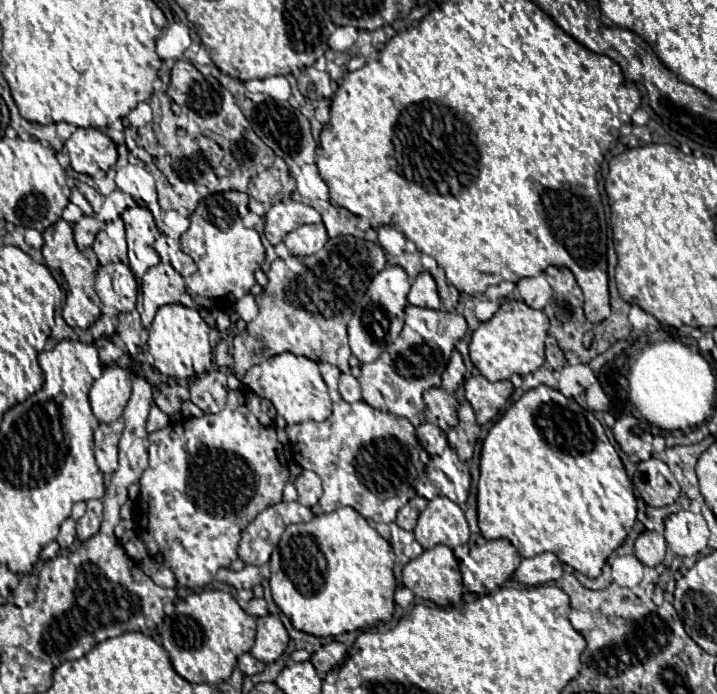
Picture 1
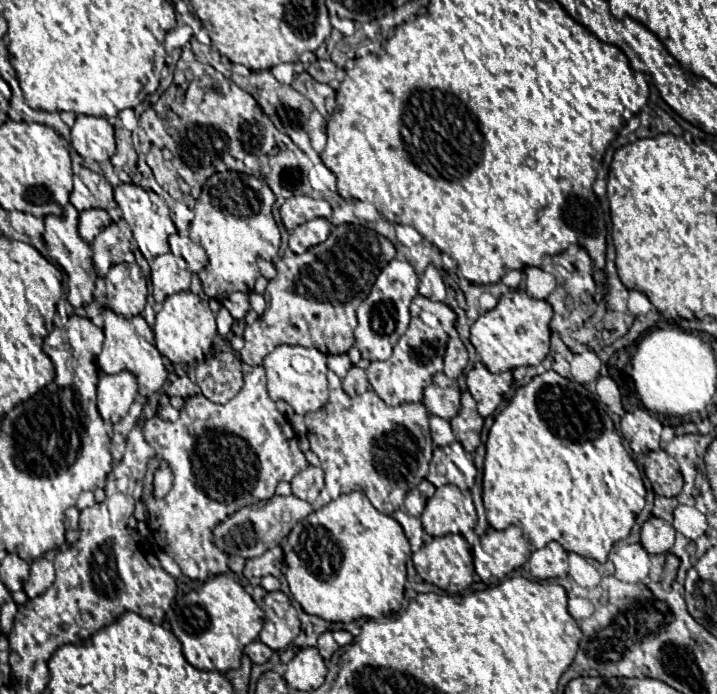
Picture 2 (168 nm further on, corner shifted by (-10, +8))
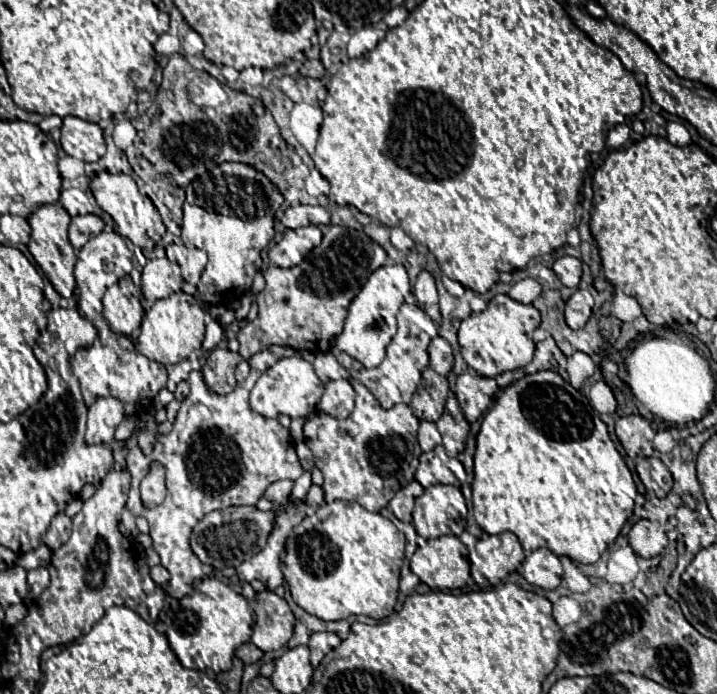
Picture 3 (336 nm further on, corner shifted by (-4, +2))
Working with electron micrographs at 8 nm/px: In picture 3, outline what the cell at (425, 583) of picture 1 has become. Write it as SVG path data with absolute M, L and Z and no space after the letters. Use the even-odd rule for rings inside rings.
M454 536L426 540L410 558L412 572L434 590L456 590L470 580L466 546Z

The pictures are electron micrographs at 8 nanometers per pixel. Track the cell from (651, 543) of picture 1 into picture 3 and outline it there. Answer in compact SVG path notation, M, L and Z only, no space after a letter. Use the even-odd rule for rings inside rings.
M641 519L632 526L628 534L628 542L638 556L654 558L668 546L667 533L673 528L670 522L667 522L665 526L660 526L658 522Z

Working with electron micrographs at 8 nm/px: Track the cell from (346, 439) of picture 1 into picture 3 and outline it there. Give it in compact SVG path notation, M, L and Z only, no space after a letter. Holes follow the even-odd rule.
M350 378L350 384L356 390L354 412L346 420L318 414L304 424L304 438L324 474L326 502L354 500L370 512L380 512L406 482L414 480L418 456L422 454L416 440L418 418L408 404L384 410L360 380Z

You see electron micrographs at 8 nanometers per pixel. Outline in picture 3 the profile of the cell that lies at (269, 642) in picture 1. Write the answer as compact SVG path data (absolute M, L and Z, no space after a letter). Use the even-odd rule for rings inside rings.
M264 590L250 600L250 608L256 614L250 642L264 652L280 650L290 640L294 630L294 614L288 602L272 590Z

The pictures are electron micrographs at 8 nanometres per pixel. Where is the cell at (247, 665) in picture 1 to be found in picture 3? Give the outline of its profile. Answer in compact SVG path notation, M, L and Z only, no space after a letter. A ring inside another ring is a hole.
M246 642L246 644L242 644L242 646L238 646L236 648L236 656L244 662L244 664L254 664L254 662L258 662L260 658L262 658L262 650L258 648L258 646L254 646L252 642Z

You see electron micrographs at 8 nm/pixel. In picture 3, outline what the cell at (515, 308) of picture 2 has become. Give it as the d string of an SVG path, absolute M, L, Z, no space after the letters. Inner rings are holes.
M496 294L488 308L480 314L470 314L462 320L458 330L460 352L466 364L480 376L494 378L506 370L516 370L526 366L534 356L532 332L540 324L540 312L534 306L514 302L508 294Z

